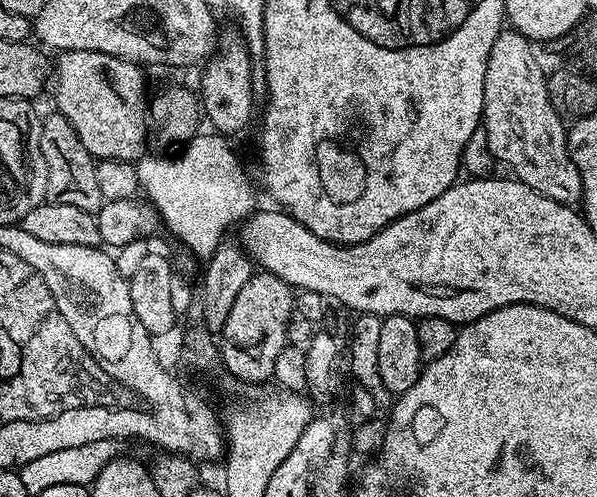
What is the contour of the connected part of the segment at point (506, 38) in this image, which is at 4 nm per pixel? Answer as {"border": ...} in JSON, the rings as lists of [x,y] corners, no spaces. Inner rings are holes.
{"border":[[[512,27],[502,31],[495,39],[495,47],[491,47],[481,112],[487,147],[531,191],[576,206],[581,199],[579,167],[575,167],[569,154],[566,122],[551,103],[547,73],[541,70],[541,61],[533,49],[534,42]]]}

